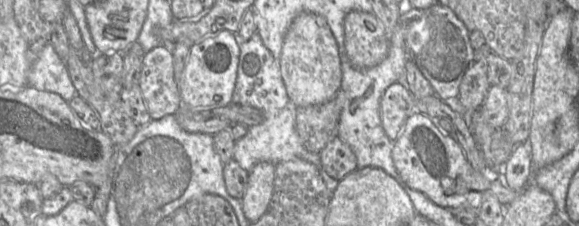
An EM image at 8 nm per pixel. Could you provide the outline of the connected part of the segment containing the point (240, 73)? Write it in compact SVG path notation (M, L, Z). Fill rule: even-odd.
M256 32L239 47L237 78L231 102L257 108L264 118L260 124L249 127L247 133L235 141L233 159L249 172L259 162L270 162L275 165L293 158L301 158L317 167L327 189L333 193L339 181L330 177L322 168L319 153L309 152L300 141L295 127L296 106L287 95L280 73L279 60L273 57Z

